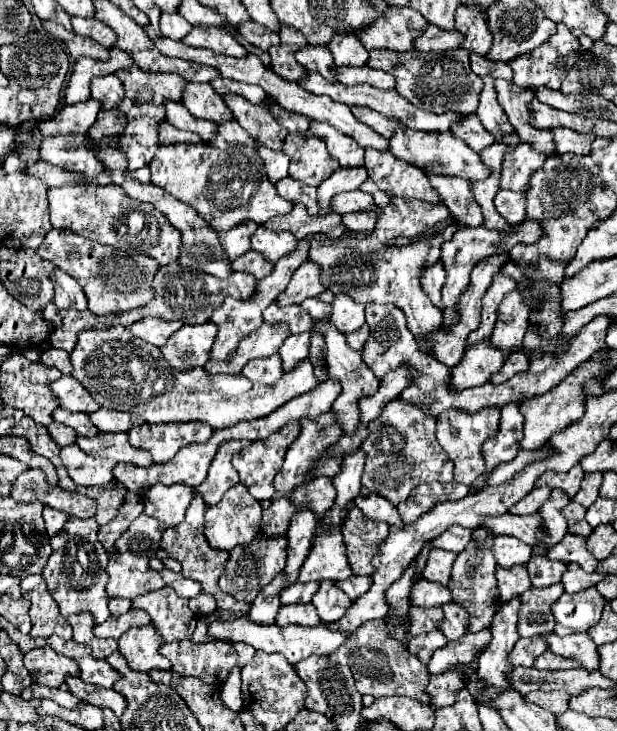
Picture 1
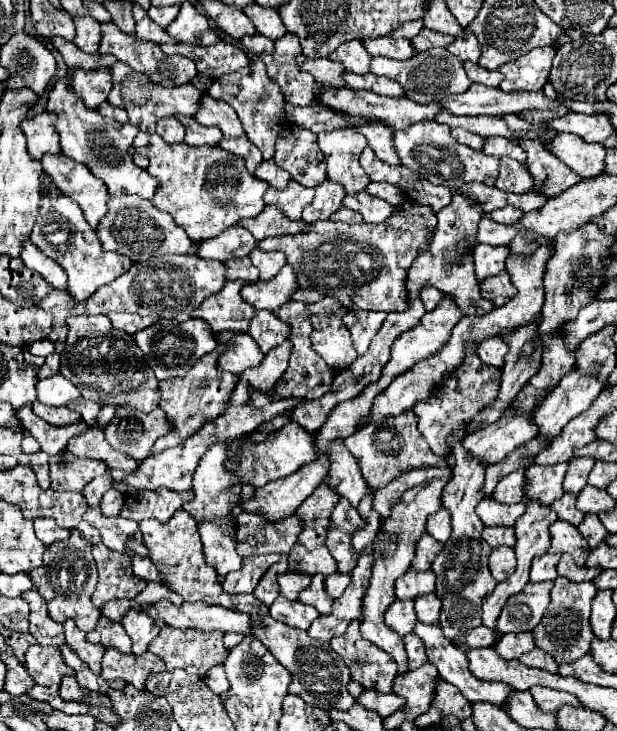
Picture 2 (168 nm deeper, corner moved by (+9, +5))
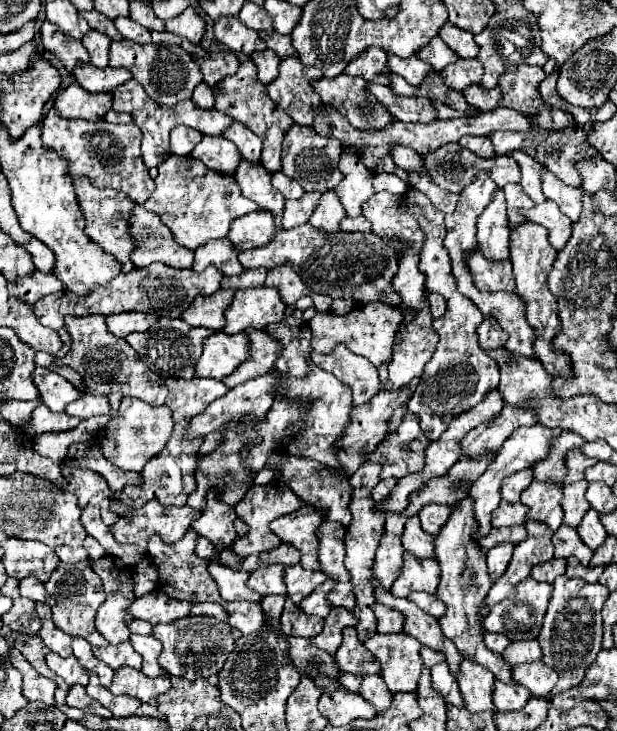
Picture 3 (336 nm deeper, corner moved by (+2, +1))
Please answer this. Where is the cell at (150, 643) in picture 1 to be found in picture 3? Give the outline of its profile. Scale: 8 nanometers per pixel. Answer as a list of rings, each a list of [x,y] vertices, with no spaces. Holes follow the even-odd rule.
[[[119,668],[115,670],[111,692],[113,694],[127,694],[131,698],[139,698],[145,704],[157,706],[157,696],[171,688],[169,678],[147,678],[143,672],[133,668]]]

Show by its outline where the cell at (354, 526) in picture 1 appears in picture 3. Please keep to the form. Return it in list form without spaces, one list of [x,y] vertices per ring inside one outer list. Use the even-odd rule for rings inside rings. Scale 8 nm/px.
[[[323,522],[319,526],[319,564],[321,570],[335,582],[349,582],[349,572],[343,566],[345,528],[339,522]]]

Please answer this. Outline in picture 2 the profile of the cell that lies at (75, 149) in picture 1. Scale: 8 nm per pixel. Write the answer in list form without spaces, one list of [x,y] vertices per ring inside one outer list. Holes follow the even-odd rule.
[[[46,154],[42,158],[42,170],[82,208],[88,224],[96,228],[100,218],[108,212],[108,190],[104,182],[100,182],[86,166],[80,166],[62,154]]]

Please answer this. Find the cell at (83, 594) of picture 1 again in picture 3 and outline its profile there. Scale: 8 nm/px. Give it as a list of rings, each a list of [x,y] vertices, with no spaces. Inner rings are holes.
[[[79,562],[79,564],[59,564],[59,570],[55,570],[55,574],[51,576],[51,580],[45,584],[47,592],[55,598],[55,606],[53,606],[53,622],[59,630],[71,634],[71,636],[81,636],[85,638],[91,646],[107,646],[109,642],[95,630],[95,614],[97,608],[103,604],[105,600],[105,592],[103,592],[103,582],[101,578],[91,570],[91,564],[87,562]]]

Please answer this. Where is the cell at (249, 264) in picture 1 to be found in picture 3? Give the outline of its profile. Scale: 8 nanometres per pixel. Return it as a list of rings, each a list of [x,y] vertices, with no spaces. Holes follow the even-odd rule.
[[[259,268],[259,270],[245,270],[243,274],[239,276],[225,276],[221,286],[223,288],[257,288],[257,286],[263,286],[265,284],[265,276],[267,276],[267,270],[265,268]]]

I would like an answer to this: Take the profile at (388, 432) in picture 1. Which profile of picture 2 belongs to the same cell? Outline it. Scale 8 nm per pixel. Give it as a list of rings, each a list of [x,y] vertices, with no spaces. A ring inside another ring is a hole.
[[[404,412],[398,416],[388,416],[386,420],[374,424],[370,422],[356,434],[346,438],[346,448],[350,454],[358,460],[364,480],[372,490],[378,490],[380,486],[386,486],[392,482],[392,478],[398,478],[404,472],[424,468],[424,466],[434,466],[434,468],[444,468],[448,466],[448,460],[432,454],[428,450],[428,444],[424,442],[422,434],[416,430],[416,416],[412,412]]]

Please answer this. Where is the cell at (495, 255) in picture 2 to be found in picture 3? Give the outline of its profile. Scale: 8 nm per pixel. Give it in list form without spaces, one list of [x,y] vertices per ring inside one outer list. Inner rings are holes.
[[[495,190],[493,200],[477,220],[477,244],[491,260],[509,260],[509,226],[503,190]]]

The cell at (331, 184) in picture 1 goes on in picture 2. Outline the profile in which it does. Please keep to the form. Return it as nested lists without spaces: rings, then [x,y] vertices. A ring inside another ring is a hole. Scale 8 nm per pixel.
[[[332,180],[320,182],[320,186],[316,186],[314,200],[302,212],[302,220],[308,224],[316,220],[328,220],[340,208],[344,196],[346,196],[346,190],[338,182],[332,182]]]

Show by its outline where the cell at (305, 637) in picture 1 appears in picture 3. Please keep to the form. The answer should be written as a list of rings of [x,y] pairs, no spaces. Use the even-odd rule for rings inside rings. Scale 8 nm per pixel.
[[[151,590],[149,594],[143,594],[139,598],[135,598],[135,602],[131,606],[127,606],[127,612],[133,618],[141,618],[151,622],[153,626],[159,622],[173,622],[177,618],[185,618],[189,616],[193,602],[185,602],[185,600],[169,600],[167,594]]]

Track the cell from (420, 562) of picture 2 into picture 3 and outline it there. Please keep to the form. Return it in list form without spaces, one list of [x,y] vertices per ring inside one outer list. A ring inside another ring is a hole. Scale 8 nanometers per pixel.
[[[419,516],[407,520],[407,528],[403,528],[403,548],[417,558],[435,556],[435,536],[423,532],[419,526]]]

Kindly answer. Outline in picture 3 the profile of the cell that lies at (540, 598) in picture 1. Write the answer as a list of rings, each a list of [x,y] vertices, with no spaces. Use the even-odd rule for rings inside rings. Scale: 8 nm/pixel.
[[[527,578],[527,580],[519,582],[519,586],[515,586],[515,594],[511,594],[511,598],[505,598],[503,602],[499,602],[499,606],[491,608],[491,612],[483,620],[483,628],[487,632],[505,634],[511,642],[537,638],[537,634],[541,630],[541,624],[543,624],[543,616],[547,612],[551,590],[553,590],[551,584],[541,584],[533,578]]]

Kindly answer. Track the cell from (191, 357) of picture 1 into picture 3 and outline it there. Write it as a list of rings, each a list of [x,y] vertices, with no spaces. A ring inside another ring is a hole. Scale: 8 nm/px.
[[[159,318],[147,332],[131,332],[125,340],[143,358],[143,364],[161,378],[193,378],[195,364],[203,350],[203,340],[211,334],[207,328],[193,328],[179,318]]]

